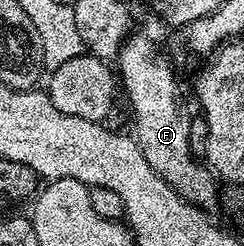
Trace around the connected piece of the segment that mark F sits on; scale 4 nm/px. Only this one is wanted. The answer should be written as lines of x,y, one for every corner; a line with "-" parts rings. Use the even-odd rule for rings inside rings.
133,33
120,47
118,78
122,88
128,92
132,112
136,116
134,137
140,143
146,164
154,168
166,185
172,187
180,197
205,212
216,206
215,173
203,161
196,162
192,155
192,118
184,114
180,98
176,95
176,78
168,62
156,51
156,46
144,34

